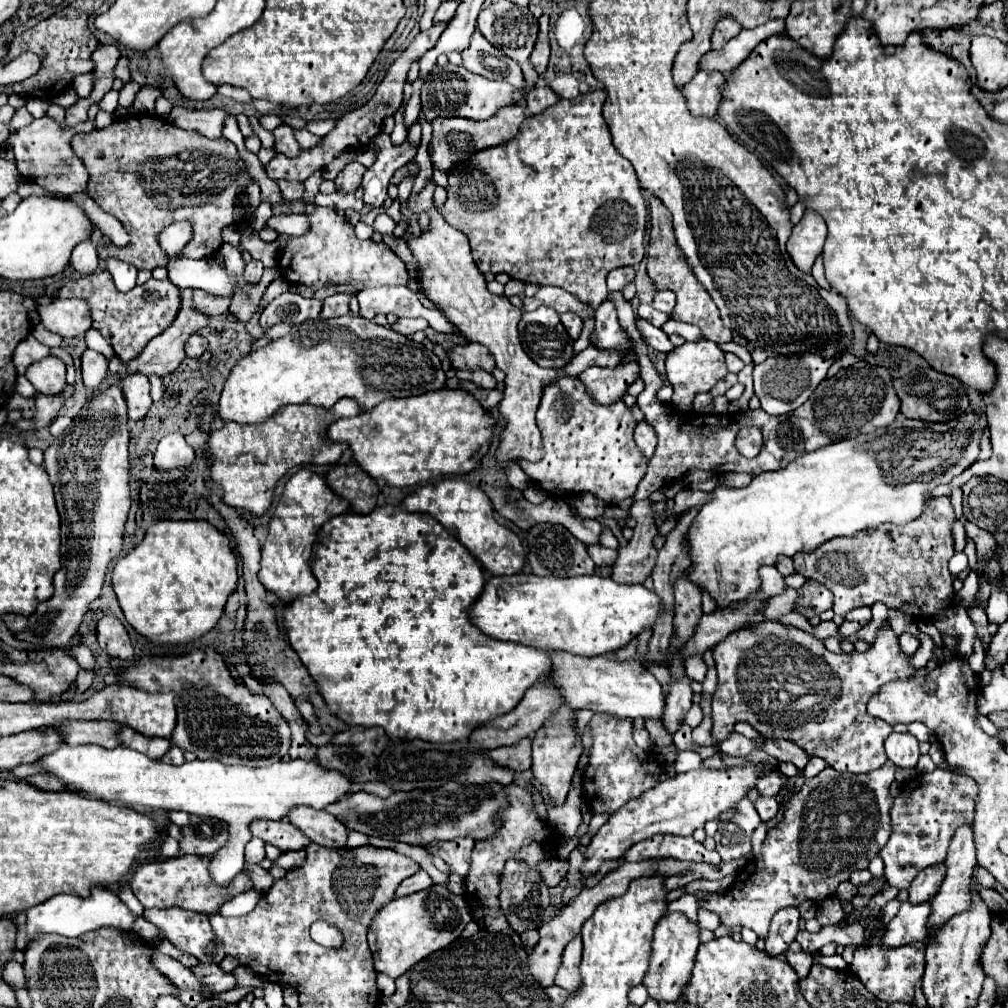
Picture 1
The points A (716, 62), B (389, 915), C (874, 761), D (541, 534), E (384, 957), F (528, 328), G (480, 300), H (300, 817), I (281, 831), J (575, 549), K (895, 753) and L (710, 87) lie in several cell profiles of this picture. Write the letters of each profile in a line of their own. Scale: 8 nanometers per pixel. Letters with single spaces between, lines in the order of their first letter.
A
B E
C
D J
F
G
H
I
K
L

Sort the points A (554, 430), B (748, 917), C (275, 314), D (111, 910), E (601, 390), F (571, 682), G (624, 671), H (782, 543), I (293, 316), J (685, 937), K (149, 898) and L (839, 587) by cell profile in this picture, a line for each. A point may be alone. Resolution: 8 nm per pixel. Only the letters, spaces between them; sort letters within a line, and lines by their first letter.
A
B
C I
D
E
F G
H
J
K
L

